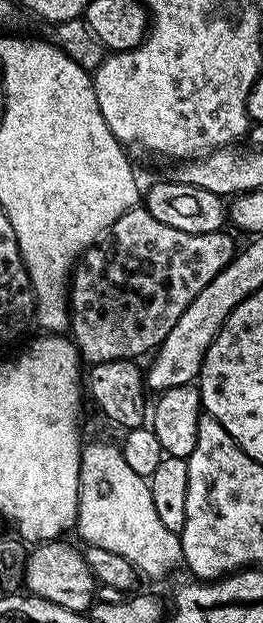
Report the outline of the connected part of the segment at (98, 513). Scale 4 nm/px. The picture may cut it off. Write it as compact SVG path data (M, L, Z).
M93 442L84 447L81 452L81 467L79 468L79 504L77 505L77 525L75 527L76 533L81 533L88 545L98 546L99 548L107 548L107 552L115 552L115 556L123 556L123 560L127 560L134 568L137 569L138 575L149 578L161 578L164 574L169 573L175 569L176 566L182 565L183 559L181 557L181 540L178 534L171 532L171 528L166 528L162 522L159 521L159 515L155 512L155 504L151 501L151 488L148 481L143 476L139 476L139 472L134 472L133 469L127 465L127 460L123 460L123 452L120 445L109 442Z

